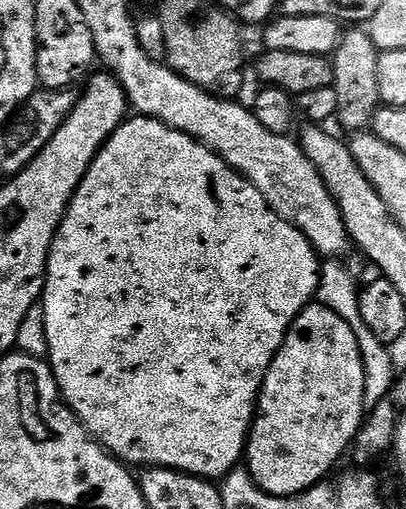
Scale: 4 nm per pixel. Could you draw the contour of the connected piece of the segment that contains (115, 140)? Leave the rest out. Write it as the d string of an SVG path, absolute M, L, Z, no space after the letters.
M133 116L122 122L121 127L109 138L104 148L97 153L96 160L94 160L91 168L85 174L85 179L81 181L81 187L77 189L77 195L69 203L69 211L65 213L65 219L61 222L60 229L57 230L57 239L53 241L53 249L49 252L49 269L45 278L45 292L43 295L43 307L45 306L45 338L49 341L47 361L53 368L53 375L57 377L57 387L61 390L62 398L68 402L69 407L77 415L78 420L85 425L86 430L118 462L128 464L130 467L141 466L140 468L179 470L182 474L193 474L196 478L221 480L238 469L246 457L249 438L253 432L253 424L259 413L259 399L263 394L265 376L268 374L269 367L272 366L277 353L281 350L281 346L284 344L289 331L292 330L293 322L305 311L305 307L310 305L318 297L321 289L322 275L322 259L307 240L305 233L297 229L297 227L292 226L285 218L277 215L269 207L268 200L243 175L232 170L218 154L214 154L212 150L207 149L206 146L194 140L191 136L187 136L178 130L172 130L171 127L164 126L161 122L156 122L154 118Z

